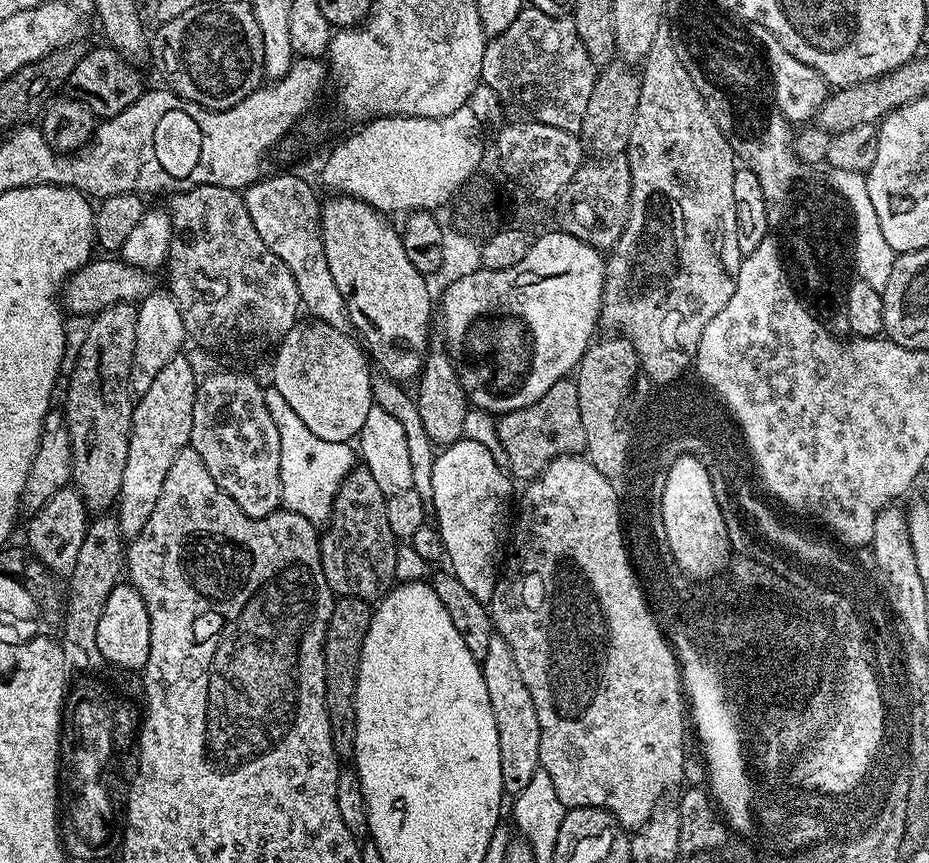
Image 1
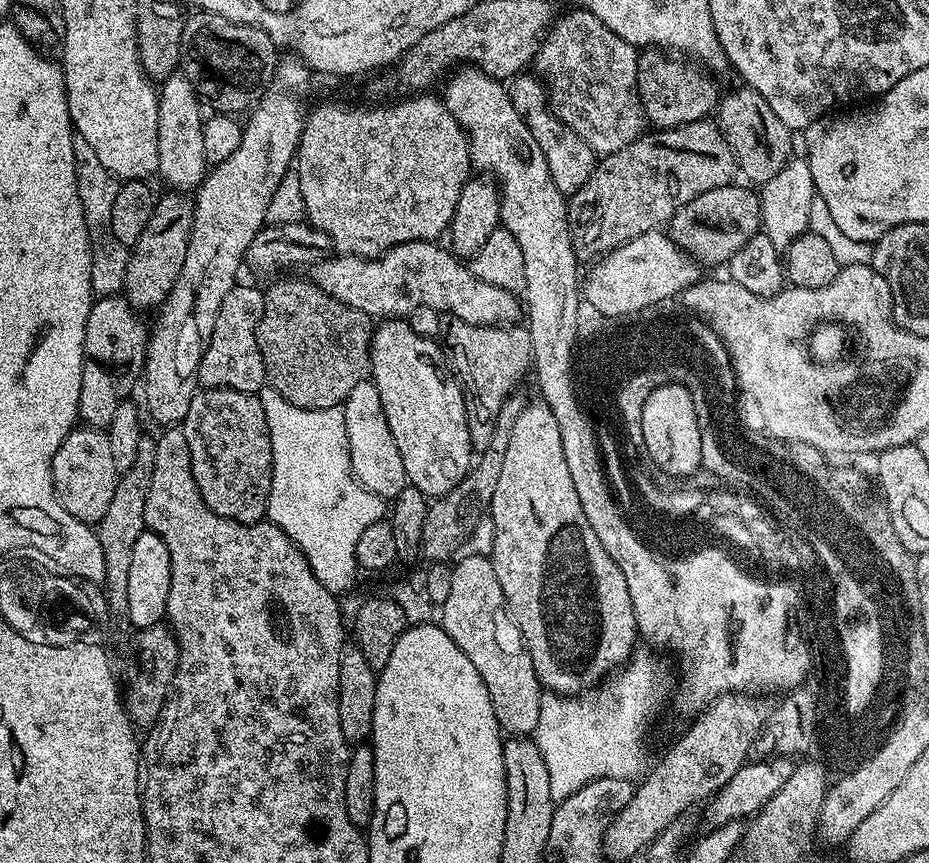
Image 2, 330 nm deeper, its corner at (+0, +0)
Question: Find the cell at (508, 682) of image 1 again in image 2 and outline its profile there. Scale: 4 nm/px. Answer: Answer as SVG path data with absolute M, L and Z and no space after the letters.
M475 554L467 555L461 555L451 565L453 577L450 594L439 609L439 623L444 633L458 646L458 650L462 650L462 654L474 662L474 670L482 674L482 682L486 682L486 690L490 694L490 702L501 729L509 737L531 737L538 726L542 695L540 679L524 644L524 636L508 612L508 603L502 594L498 574L494 574L491 559Z

